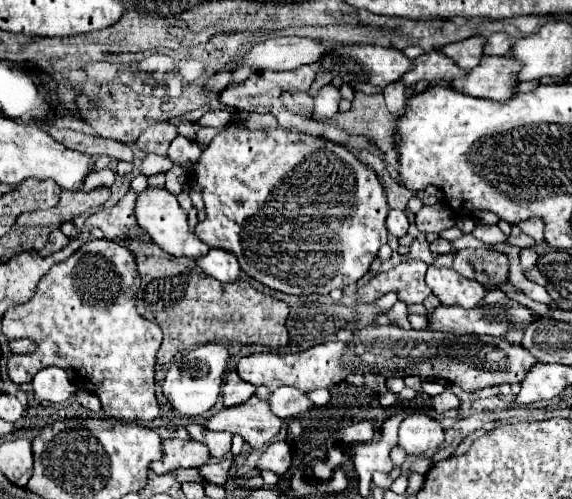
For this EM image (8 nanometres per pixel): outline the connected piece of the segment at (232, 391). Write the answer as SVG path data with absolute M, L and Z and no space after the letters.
M235 370L227 372L227 378L225 378L223 386L221 386L225 406L235 406L235 404L245 402L245 400L249 400L249 396L253 396L253 392L255 392L255 386L241 380Z

